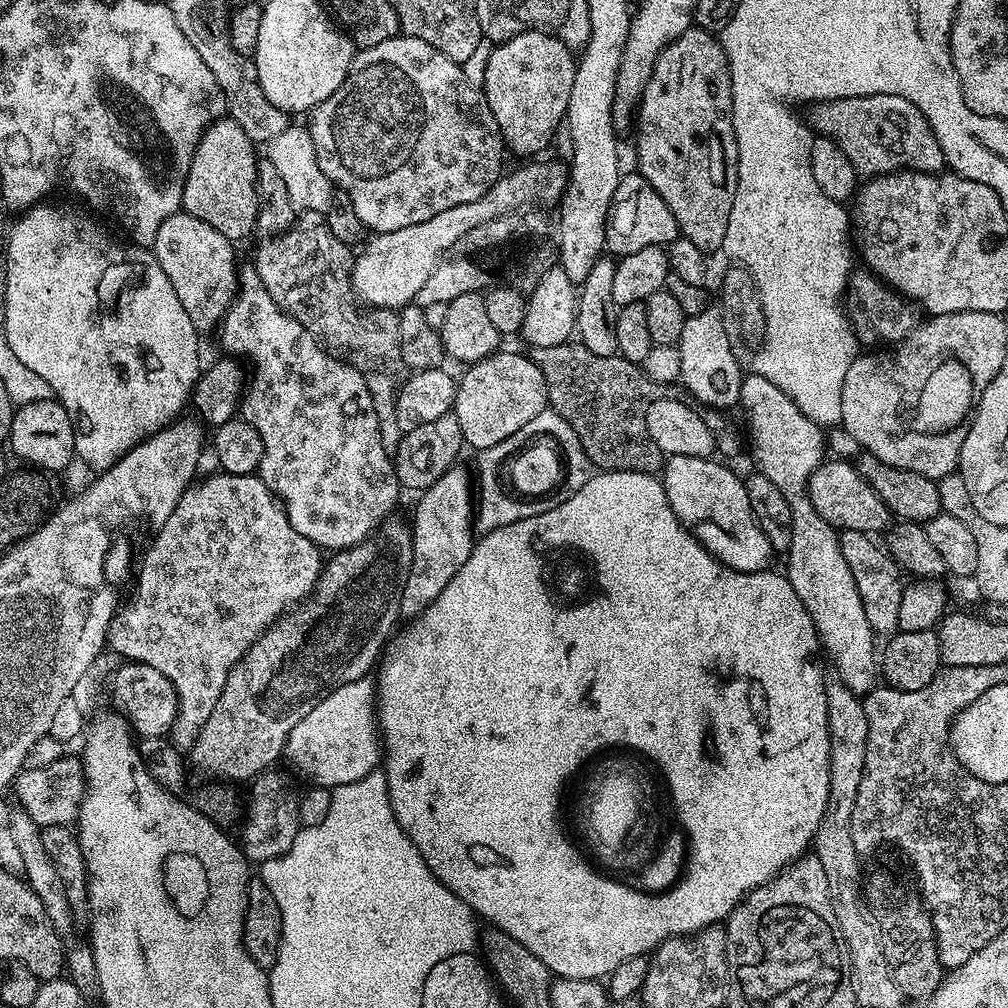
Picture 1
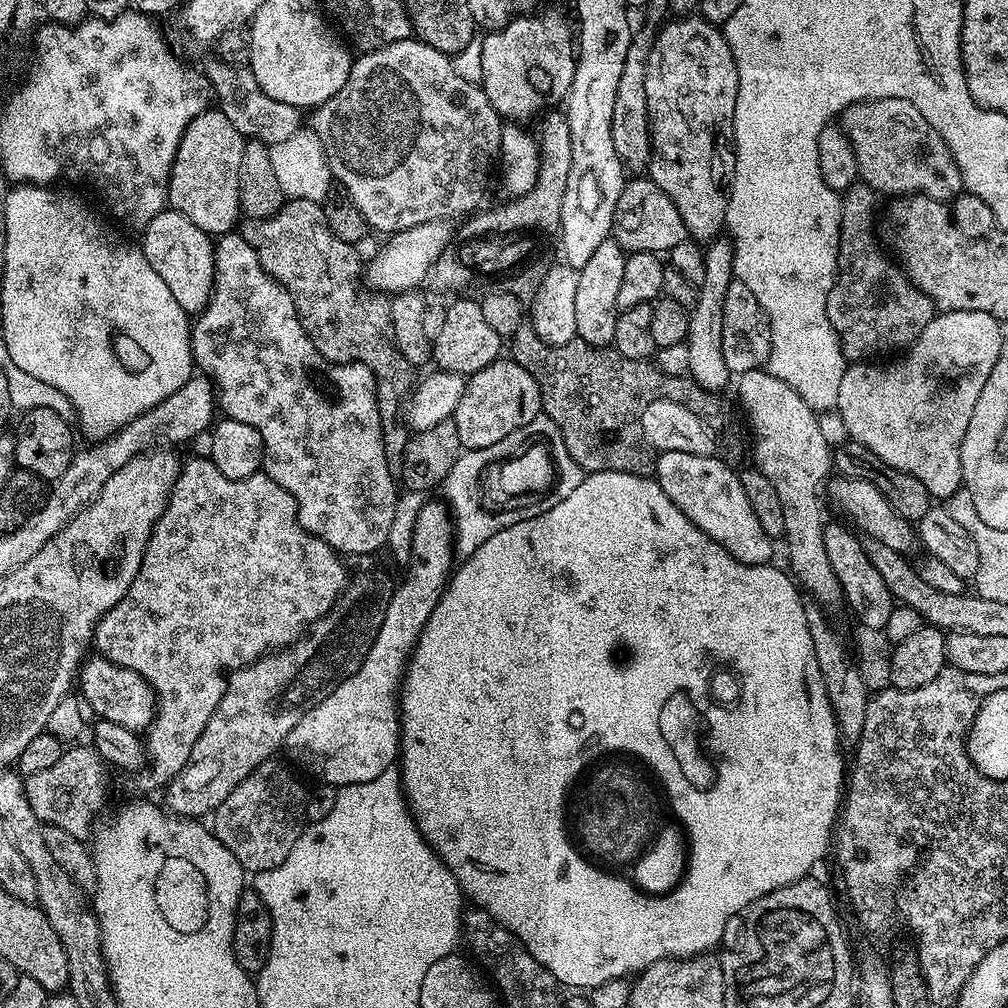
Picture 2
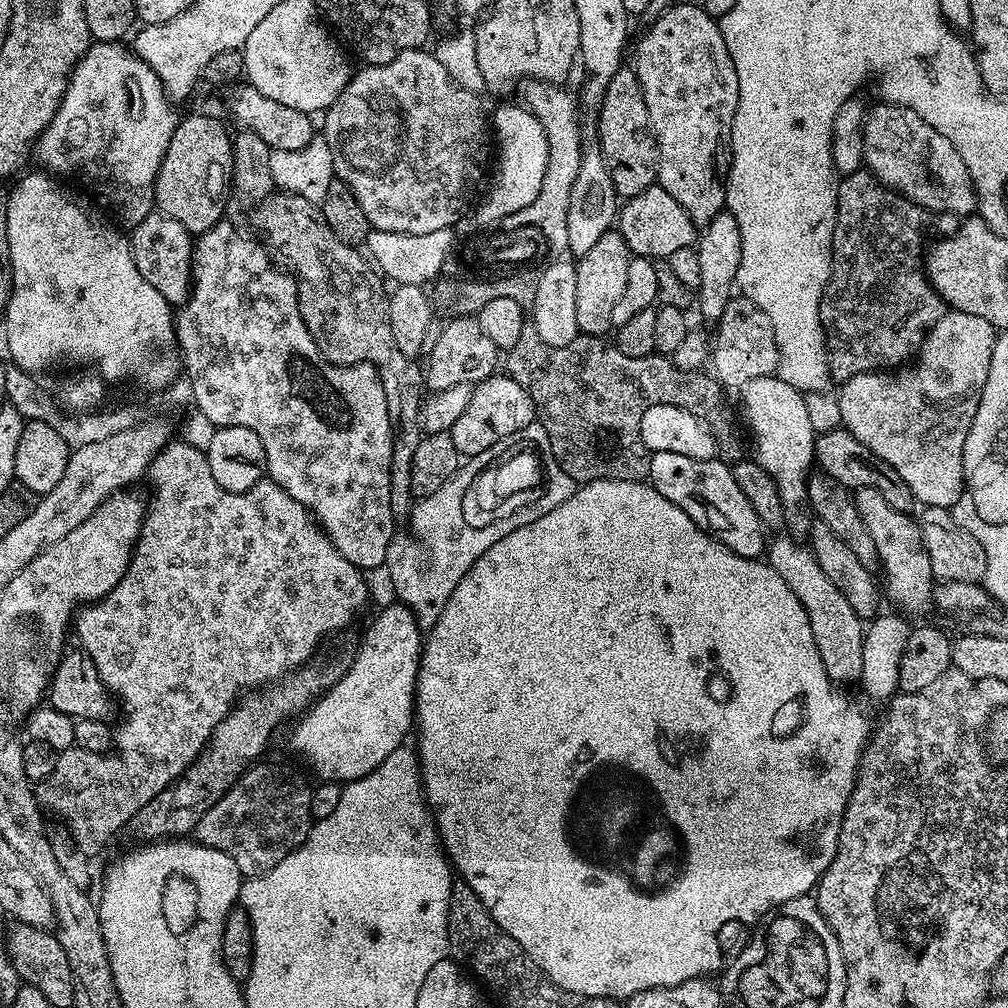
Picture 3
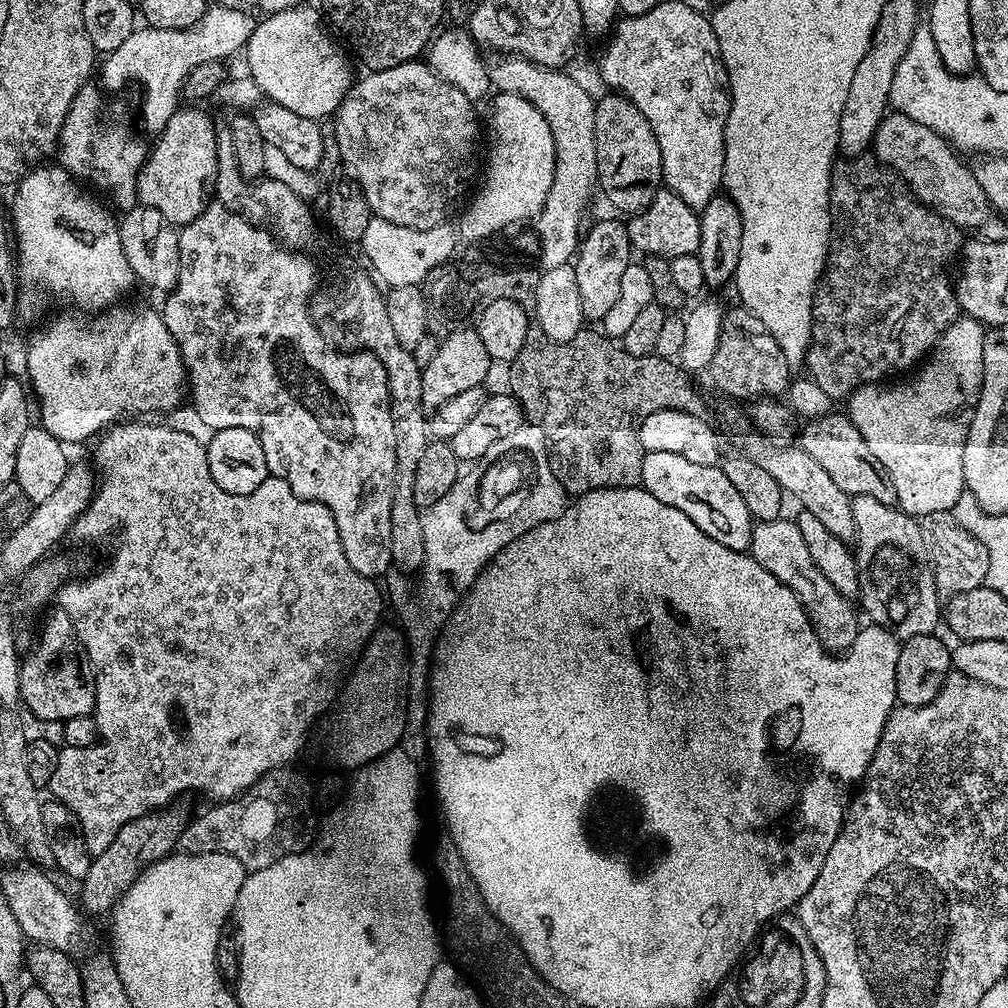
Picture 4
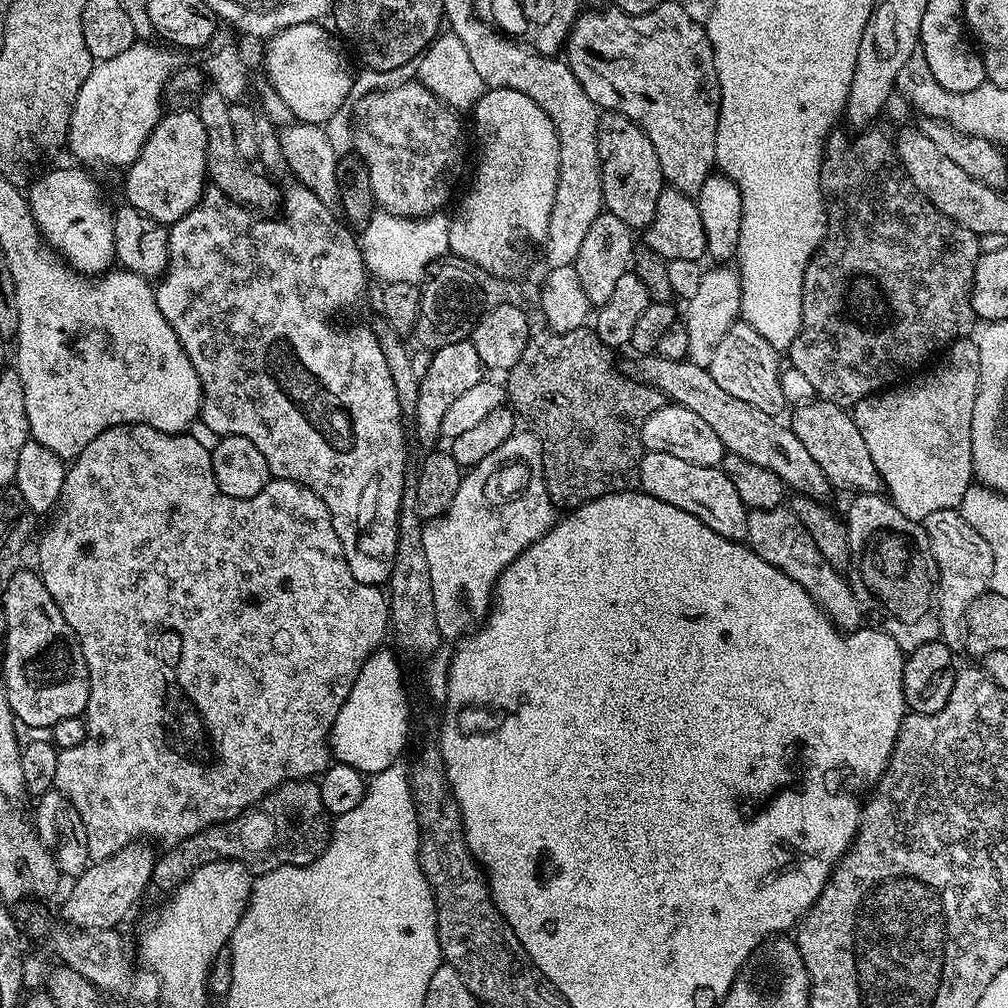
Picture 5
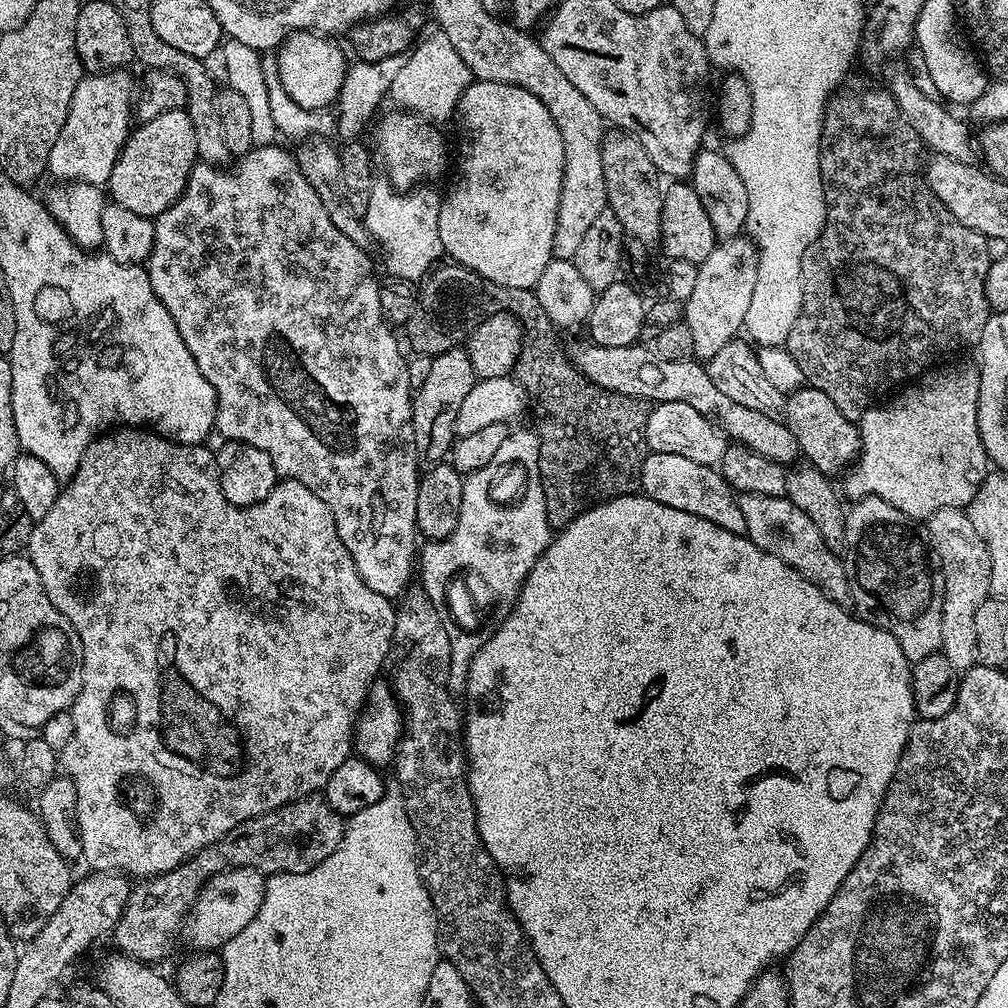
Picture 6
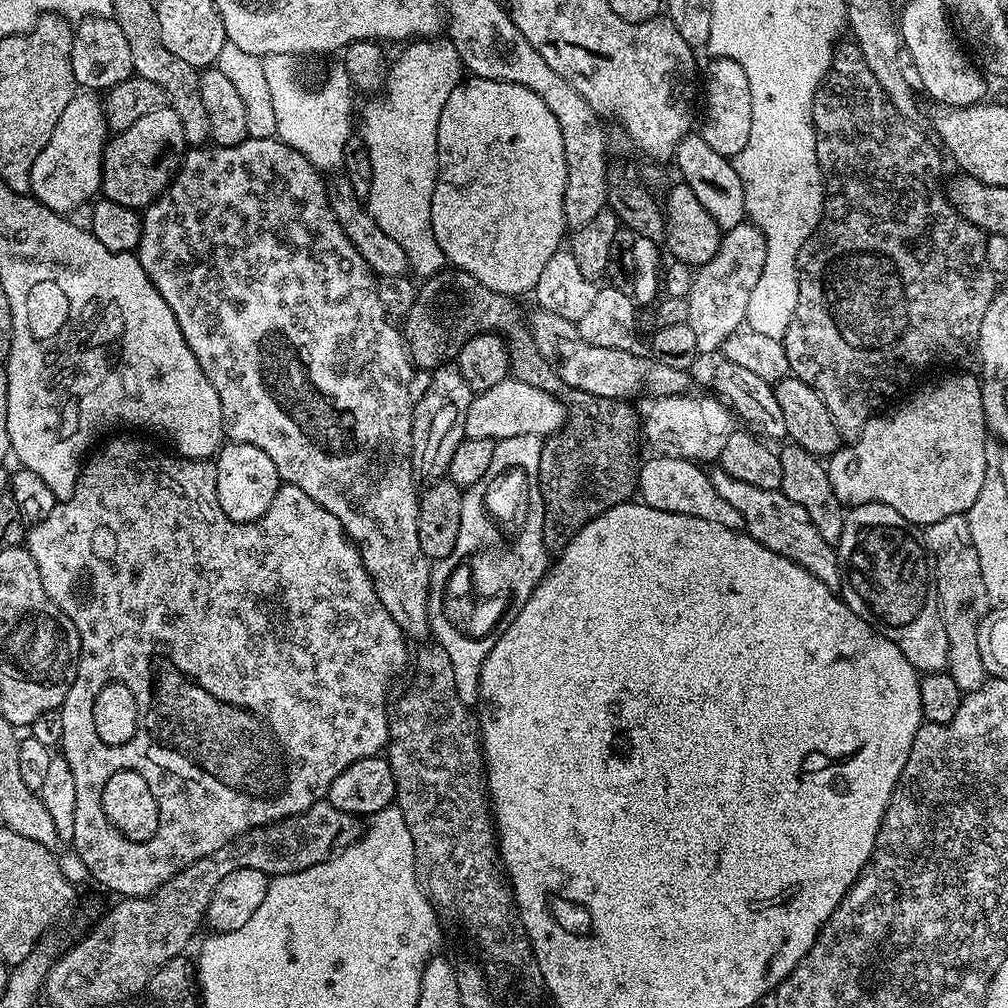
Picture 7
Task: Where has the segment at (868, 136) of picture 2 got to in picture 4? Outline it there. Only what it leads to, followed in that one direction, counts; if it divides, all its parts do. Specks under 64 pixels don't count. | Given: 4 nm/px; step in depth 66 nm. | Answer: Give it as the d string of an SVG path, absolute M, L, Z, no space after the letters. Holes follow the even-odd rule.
M889 111L872 135L871 151L879 163L897 172L908 183L908 189L927 208L954 222L961 230L977 230L989 223L990 205L971 167L943 137L921 122L914 121L904 113Z

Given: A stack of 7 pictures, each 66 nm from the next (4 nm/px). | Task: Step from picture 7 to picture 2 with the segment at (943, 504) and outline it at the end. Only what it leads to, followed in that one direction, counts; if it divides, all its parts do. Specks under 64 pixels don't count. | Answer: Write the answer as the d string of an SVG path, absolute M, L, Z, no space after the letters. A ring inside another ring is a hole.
M954 310L953 312L940 312L939 314L932 317L930 326L926 326L926 330L922 330L922 334L912 345L903 353L904 356L901 360L892 360L889 364L880 364L884 362L852 362L845 367L844 373L842 374L842 383L838 386L838 402L835 406L835 411L842 414L842 422L846 422L846 430L848 431L849 437L855 443L866 446L866 450L874 450L874 454L878 454L878 458L882 458L882 462L886 462L890 466L894 466L896 472L905 472L910 474L914 478L918 478L918 482L922 482L922 486L926 486L928 495L933 498L947 498L953 496L955 492L961 491L962 488L962 458L960 457L960 447L962 446L962 438L966 438L966 426L970 426L970 417L974 414L974 406L978 402L978 394L982 394L982 386L986 386L986 378L990 378L990 370L994 370L994 362L998 362L998 354L1002 350L1002 346L1006 342L1006 336L1002 329L1001 321L994 319L990 314L985 312L979 312L978 310Z

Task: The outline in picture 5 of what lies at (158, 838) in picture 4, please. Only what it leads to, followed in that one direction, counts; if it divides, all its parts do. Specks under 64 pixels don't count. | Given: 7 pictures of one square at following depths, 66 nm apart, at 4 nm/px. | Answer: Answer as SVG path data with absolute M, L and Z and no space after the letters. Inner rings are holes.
M151 843L128 844L110 858L89 863L87 870L71 881L72 889L64 900L64 916L76 930L93 928L116 928L128 916L128 911L140 900L144 891L149 891L152 871L158 852Z

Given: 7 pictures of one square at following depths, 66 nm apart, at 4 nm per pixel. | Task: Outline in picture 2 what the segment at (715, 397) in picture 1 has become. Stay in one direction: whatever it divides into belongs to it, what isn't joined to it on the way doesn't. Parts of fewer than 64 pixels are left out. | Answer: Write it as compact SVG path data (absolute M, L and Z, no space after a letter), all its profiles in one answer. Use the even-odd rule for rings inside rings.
M717 238L704 248L706 260L706 278L698 285L696 304L690 309L688 317L687 345L690 350L690 366L688 375L698 382L707 392L725 391L730 373L726 366L726 358L722 358L722 302L726 298L726 290L730 290L730 282L734 279L734 250L731 239Z

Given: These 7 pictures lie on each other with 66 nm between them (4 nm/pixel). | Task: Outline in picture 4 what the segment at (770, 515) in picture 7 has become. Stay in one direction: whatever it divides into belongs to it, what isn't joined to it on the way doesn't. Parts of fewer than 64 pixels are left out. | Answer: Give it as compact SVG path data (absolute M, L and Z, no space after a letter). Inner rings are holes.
M781 518L753 523L750 555L759 564L766 566L766 570L770 570L770 574L774 574L778 582L790 586L790 590L796 592L796 597L808 611L820 641L829 652L843 654L853 647L855 640L857 643L861 639L862 623L860 624L859 618L856 617L857 605L849 597L840 594L826 578L826 574L822 574L822 570L814 564L814 557L810 554L810 549L802 538L802 530L798 530L795 519Z

